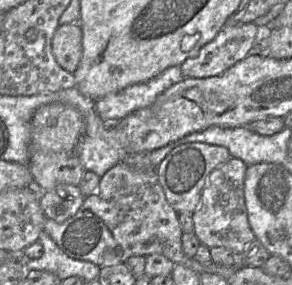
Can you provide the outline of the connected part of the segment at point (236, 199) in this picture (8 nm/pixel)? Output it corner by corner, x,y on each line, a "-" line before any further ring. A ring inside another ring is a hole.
231,157
207,177
198,208
192,213
194,233
209,248
226,247
242,254
255,239
245,205
244,180
248,165

